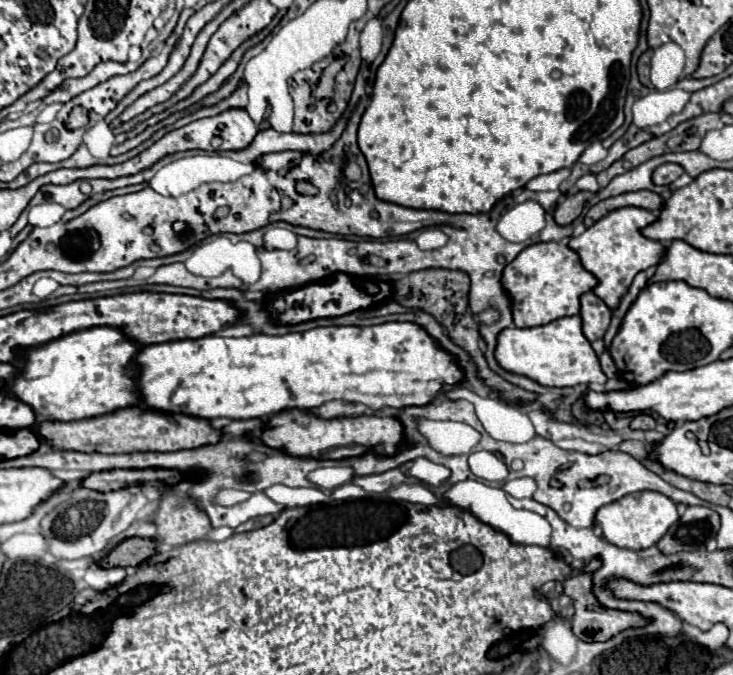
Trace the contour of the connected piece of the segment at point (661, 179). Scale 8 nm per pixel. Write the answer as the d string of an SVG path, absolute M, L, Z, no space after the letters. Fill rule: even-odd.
M665 163L665 165L661 165L659 169L655 169L655 173L653 173L653 183L655 185L669 185L669 183L673 183L677 177L681 177L685 171L683 171L683 167L681 165L677 165L677 163Z

